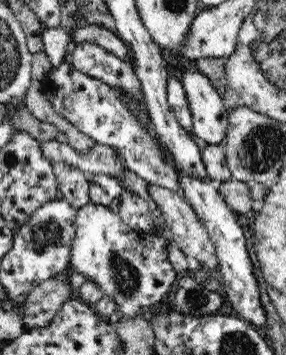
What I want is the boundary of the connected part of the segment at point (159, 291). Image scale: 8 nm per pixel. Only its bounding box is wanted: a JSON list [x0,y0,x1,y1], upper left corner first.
[71,200,178,316]

